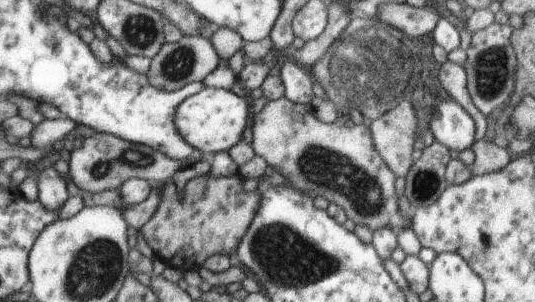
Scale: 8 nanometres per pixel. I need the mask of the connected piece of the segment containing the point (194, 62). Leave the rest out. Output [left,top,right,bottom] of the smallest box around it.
[147,34,219,92]

